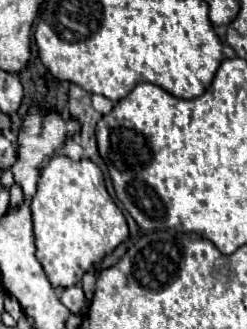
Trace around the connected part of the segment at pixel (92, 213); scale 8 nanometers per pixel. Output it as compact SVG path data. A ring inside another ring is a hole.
M55 154L43 168L37 192L31 200L35 256L53 288L67 288L81 282L83 274L101 258L111 254L129 238L123 212L105 188L103 174L89 158L71 160Z

